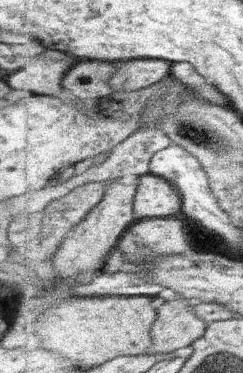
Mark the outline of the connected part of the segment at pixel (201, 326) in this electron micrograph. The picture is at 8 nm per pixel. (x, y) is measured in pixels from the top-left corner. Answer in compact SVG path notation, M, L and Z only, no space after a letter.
M182 297L164 302L159 307L160 316L154 325L153 345L147 354L183 350L204 337L209 324L193 310L196 303Z

